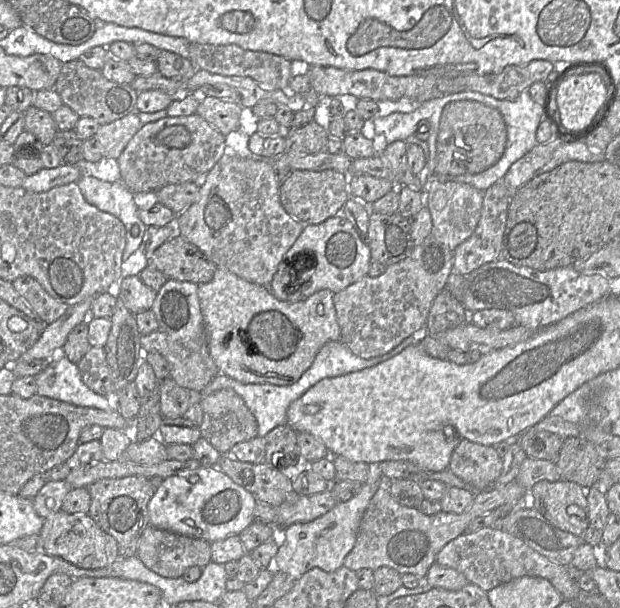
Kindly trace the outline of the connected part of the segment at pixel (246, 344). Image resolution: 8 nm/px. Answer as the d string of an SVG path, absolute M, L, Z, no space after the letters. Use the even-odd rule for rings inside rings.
M216 268L209 282L198 285L198 299L208 351L218 373L242 383L277 386L295 383L311 366L326 343L340 340L333 297L333 292L320 290L302 301L282 301L270 292L268 286L249 282L226 269Z

